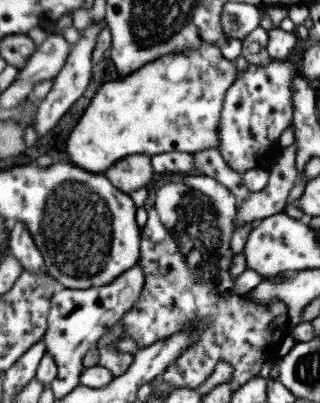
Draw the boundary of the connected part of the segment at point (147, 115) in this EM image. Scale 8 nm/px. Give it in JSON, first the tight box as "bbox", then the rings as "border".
{"bbox":[66,43,238,173],"border":[[[204,43],[200,48],[188,49],[187,51],[169,52],[160,59],[153,60],[144,67],[139,68],[136,72],[133,72],[130,76],[122,77],[118,80],[108,82],[104,84],[102,89],[97,93],[97,96],[93,98],[88,107],[84,110],[85,113],[76,123],[72,134],[69,136],[67,142],[66,151],[68,152],[69,161],[77,164],[80,168],[88,169],[90,172],[102,173],[106,172],[114,163],[125,159],[128,155],[154,155],[180,151],[180,152],[200,152],[207,148],[219,148],[221,146],[221,122],[223,119],[223,108],[225,108],[226,93],[230,91],[230,88],[234,87],[234,82],[237,82],[238,70],[236,69],[236,63],[234,60],[227,60],[222,56],[220,52],[220,44],[217,43]]]}

